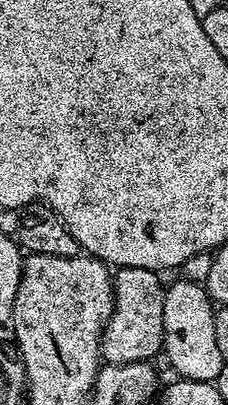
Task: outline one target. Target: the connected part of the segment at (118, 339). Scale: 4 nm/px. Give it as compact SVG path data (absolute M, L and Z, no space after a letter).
M120 268L113 275L113 312L101 335L101 357L106 364L148 363L163 351L163 301L166 284L155 271Z

